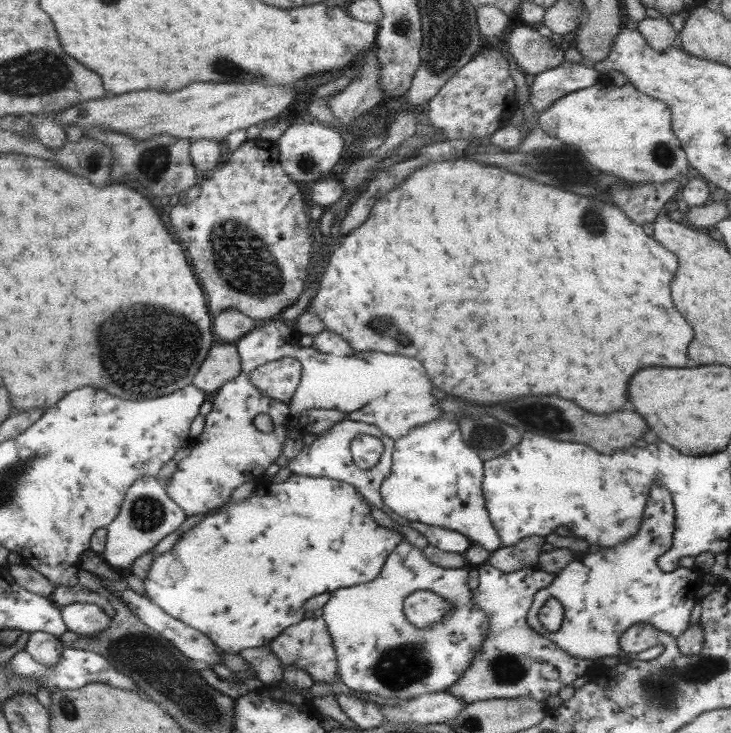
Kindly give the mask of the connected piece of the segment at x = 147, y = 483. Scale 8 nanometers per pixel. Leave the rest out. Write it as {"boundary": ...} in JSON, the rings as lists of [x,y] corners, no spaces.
{"boundary":[[[143,474],[126,491],[116,518],[106,527],[107,542],[101,554],[112,570],[128,570],[136,559],[154,549],[168,534],[176,531],[187,514],[170,498],[165,484],[149,474]]]}

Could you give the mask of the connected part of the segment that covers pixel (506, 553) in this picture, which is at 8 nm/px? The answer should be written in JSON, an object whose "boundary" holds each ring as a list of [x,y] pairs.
{"boundary":[[[542,535],[525,537],[514,546],[501,546],[494,550],[487,562],[493,568],[506,573],[532,567],[538,563],[544,543],[546,538]]]}

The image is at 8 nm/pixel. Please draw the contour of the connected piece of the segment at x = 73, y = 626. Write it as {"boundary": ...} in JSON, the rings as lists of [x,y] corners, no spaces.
{"boundary":[[[68,604],[60,609],[67,630],[84,636],[96,636],[110,626],[112,619],[96,604]]]}

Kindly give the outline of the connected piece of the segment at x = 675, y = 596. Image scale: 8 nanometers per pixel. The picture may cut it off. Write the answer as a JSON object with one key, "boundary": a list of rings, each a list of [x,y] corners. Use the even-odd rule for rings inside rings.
{"boundary":[[[654,482],[649,492],[642,528],[636,536],[632,536],[624,544],[608,550],[604,548],[596,554],[577,554],[578,558],[555,574],[550,586],[539,590],[532,598],[527,623],[570,656],[583,659],[620,656],[618,661],[626,656],[627,661],[652,660],[658,658],[663,651],[662,644],[642,652],[624,652],[619,643],[622,632],[632,624],[647,622],[659,631],[677,638],[689,627],[691,612],[699,600],[696,591],[704,583],[704,572],[682,567],[671,572],[660,570],[657,558],[664,555],[673,542],[675,508],[671,492],[662,483]],[[552,597],[562,603],[564,608],[564,620],[554,632],[544,630],[538,618],[538,610]]]}

